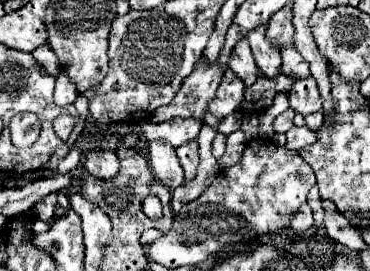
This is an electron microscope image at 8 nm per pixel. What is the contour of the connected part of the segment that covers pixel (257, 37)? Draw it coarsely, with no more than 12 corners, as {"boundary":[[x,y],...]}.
{"boundary":[[267,24],[247,34],[259,70],[267,78],[279,74],[279,46],[269,42]]}

